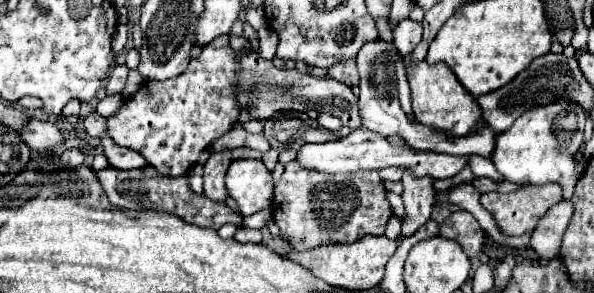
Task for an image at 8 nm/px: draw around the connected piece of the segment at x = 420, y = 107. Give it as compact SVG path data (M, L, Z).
M426 61L412 63L408 67L408 83L412 95L412 111L418 123L454 135L466 135L478 123L482 123L482 109L478 109L476 99L462 89L462 85L456 81L448 65L444 63L428 65Z

